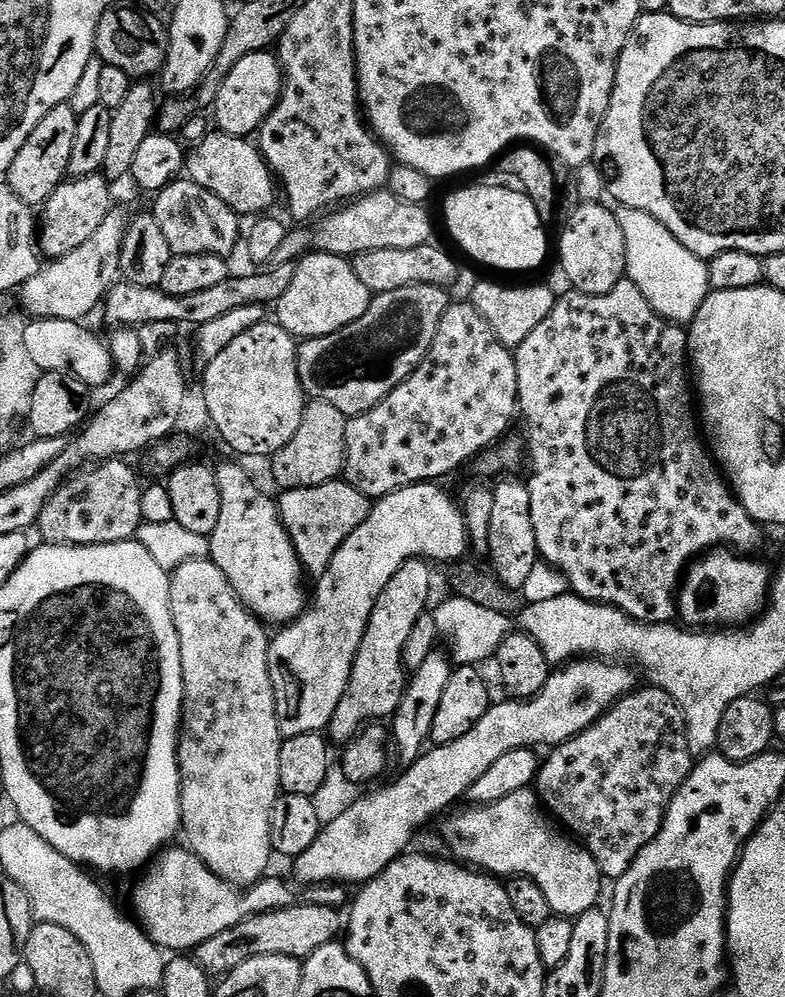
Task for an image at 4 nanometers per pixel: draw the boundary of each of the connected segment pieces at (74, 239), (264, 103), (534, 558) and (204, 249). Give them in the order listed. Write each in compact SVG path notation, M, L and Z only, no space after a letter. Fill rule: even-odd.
M97 174L81 180L65 179L64 183L58 186L58 190L50 194L50 198L42 206L44 217L41 215L38 220L38 248L45 257L48 255L48 258L59 258L70 254L70 250L78 250L78 246L82 246L82 242L86 242L94 234L94 230L102 226L102 222L114 208L112 192L108 187L109 181L103 175Z
M271 51L246 54L222 82L214 105L215 127L231 136L251 137L259 133L262 122L272 113L280 97L281 82L279 59Z
M523 479L500 480L494 484L492 492L494 507L491 510L489 552L486 560L487 563L492 563L490 571L498 578L498 582L502 582L502 586L506 586L510 591L519 593L520 588L526 587L528 579L535 574L540 555L538 542L534 538L534 518L530 518L530 490Z
M177 178L163 188L161 192L155 193L154 200L156 200L156 209L154 215L158 226L162 226L162 235L166 237L166 242L170 242L170 250L173 256L189 256L190 254L214 254L215 256L222 256L227 258L235 248L235 244L242 236L242 228L240 232L241 217L230 210L230 206L226 206L226 202L222 202L222 198L218 198L214 194L210 194L210 190L202 190L202 186L198 186L194 181L187 178Z

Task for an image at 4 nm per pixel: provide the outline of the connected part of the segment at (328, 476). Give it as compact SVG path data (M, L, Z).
M309 399L304 405L302 422L294 438L282 446L275 456L271 457L272 480L280 490L302 490L329 484L344 475L344 459L346 458L346 426L349 417L342 414L330 402Z

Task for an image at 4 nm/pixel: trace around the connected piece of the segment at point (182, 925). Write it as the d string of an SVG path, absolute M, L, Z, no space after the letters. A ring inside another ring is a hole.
M172 846L161 851L147 865L146 871L143 873L145 876L137 882L136 889L132 892L132 904L136 907L137 917L135 916L135 919L139 921L151 940L160 945L161 949L194 950L202 942L214 938L214 934L222 934L222 930L238 926L242 921L249 920L251 916L272 912L276 908L289 908L294 903L291 890L280 880L265 878L252 885L251 888L241 891L215 876L187 847L176 847Z

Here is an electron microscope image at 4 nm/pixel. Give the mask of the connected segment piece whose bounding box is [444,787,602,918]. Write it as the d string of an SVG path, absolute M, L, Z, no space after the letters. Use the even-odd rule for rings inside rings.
M531 787L493 804L468 806L465 812L455 812L444 824L444 844L453 861L497 878L530 878L542 886L542 894L546 894L546 902L550 902L557 917L579 918L595 909L592 907L600 900L602 883L598 862L594 862L587 848L548 825L549 817L542 811L541 801Z

